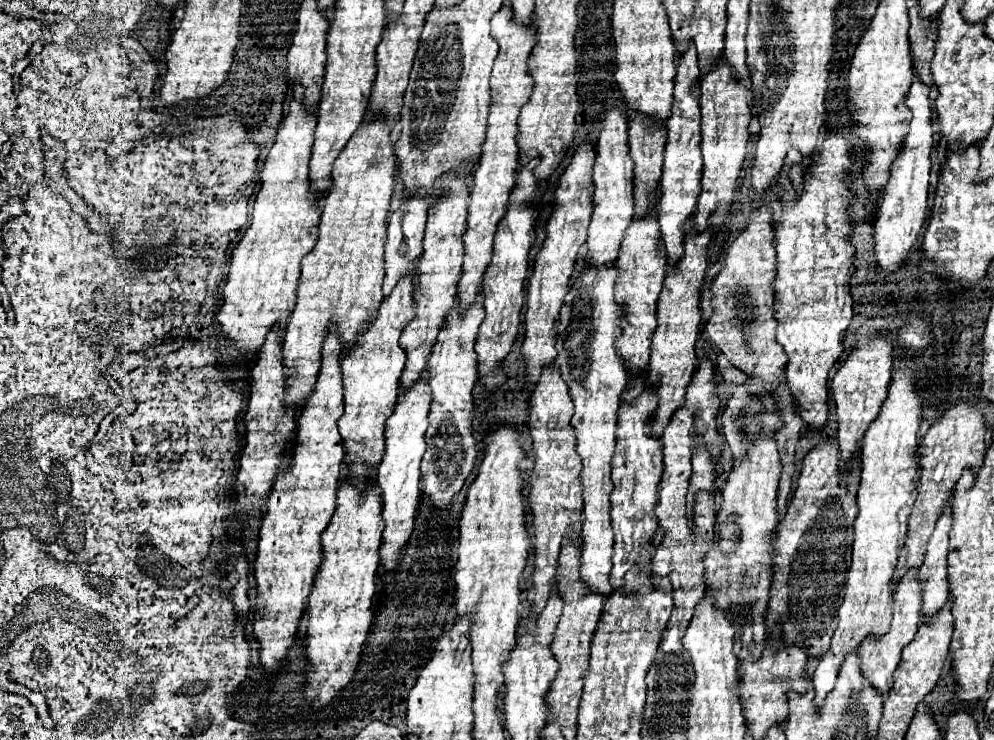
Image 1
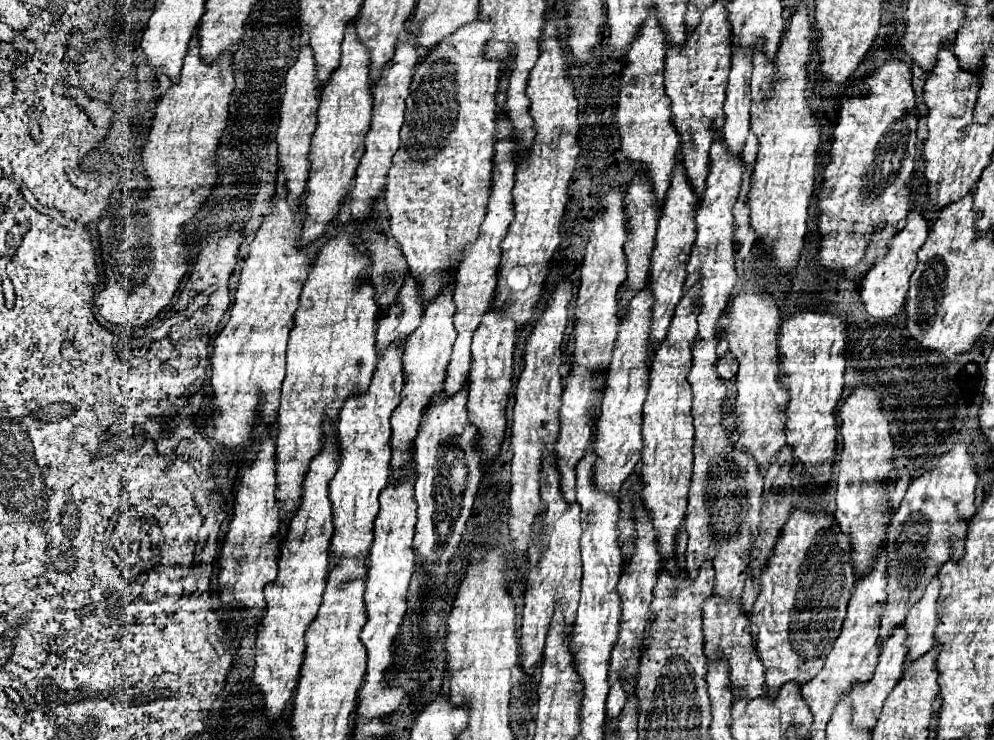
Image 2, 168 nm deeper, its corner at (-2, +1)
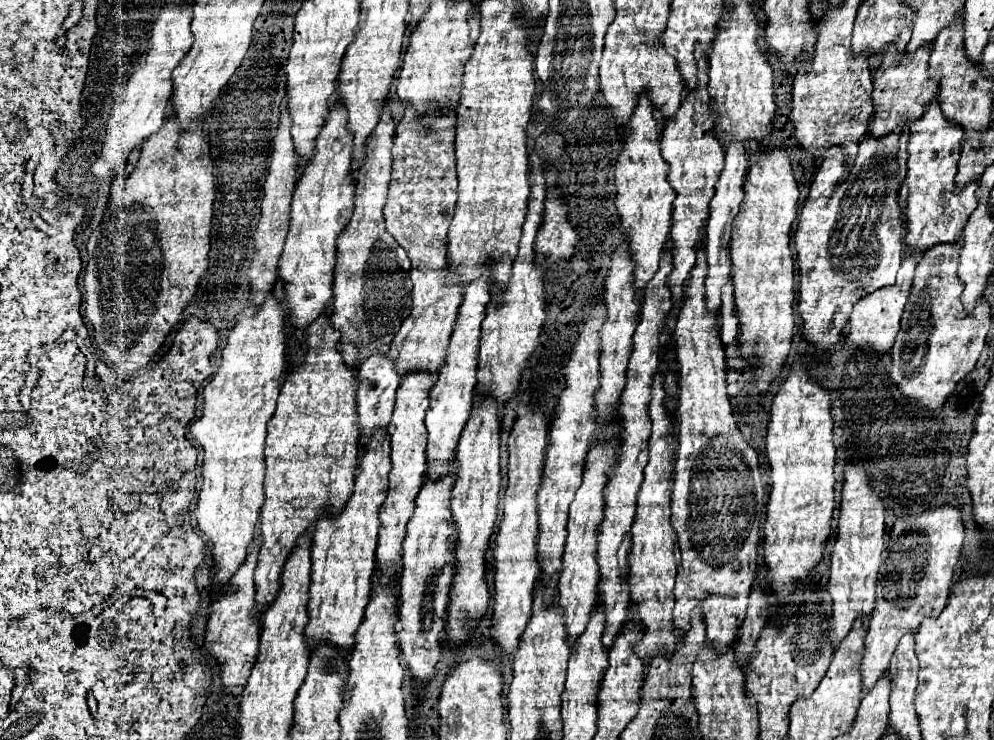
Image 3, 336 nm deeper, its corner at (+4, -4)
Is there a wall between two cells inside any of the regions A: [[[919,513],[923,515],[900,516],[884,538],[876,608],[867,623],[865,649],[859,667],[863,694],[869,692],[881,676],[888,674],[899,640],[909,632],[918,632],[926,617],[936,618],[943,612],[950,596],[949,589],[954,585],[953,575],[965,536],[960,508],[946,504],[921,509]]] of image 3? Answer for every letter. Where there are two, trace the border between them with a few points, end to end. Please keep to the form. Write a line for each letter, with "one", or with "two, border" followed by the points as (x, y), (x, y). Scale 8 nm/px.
A: one

